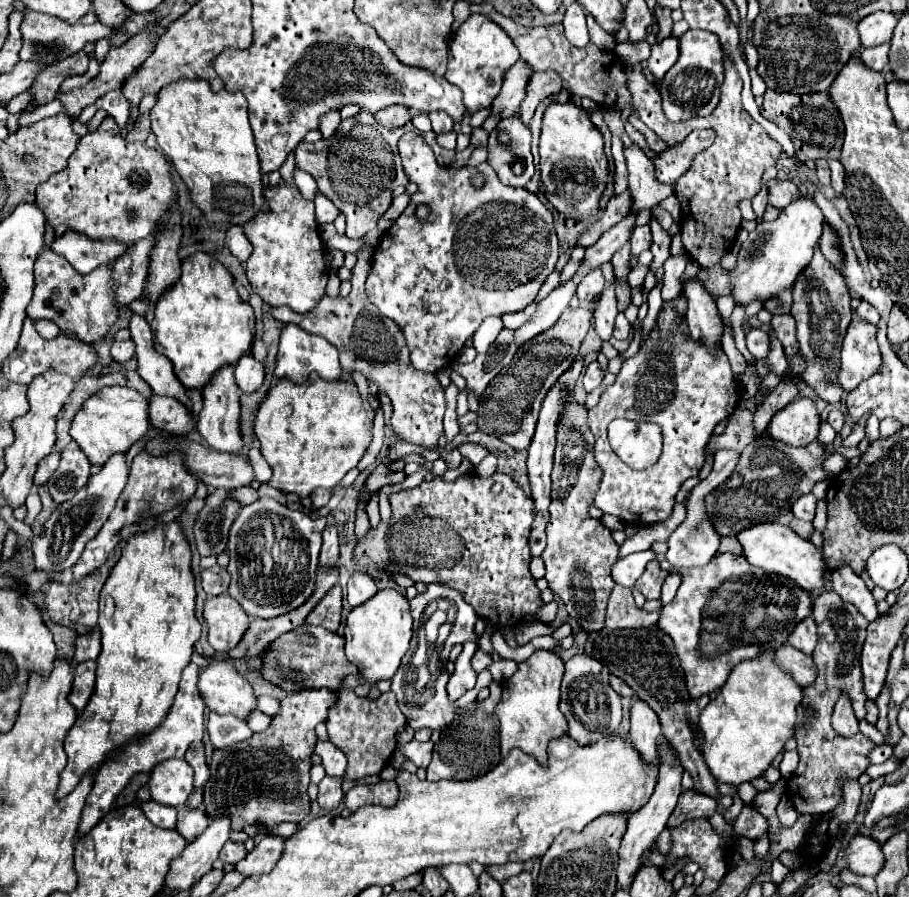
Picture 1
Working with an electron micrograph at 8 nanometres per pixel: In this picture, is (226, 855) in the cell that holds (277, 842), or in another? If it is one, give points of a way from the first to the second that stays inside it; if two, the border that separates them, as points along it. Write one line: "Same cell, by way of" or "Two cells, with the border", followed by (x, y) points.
Two cells, with the border (235, 864), (237, 864), (239, 861), (242, 861), (247, 856), (248, 852)

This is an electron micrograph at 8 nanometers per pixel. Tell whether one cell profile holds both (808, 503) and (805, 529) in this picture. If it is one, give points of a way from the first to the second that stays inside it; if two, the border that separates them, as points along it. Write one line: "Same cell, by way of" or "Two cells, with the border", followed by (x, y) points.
Two cells, with the border (795, 518), (813, 522)

